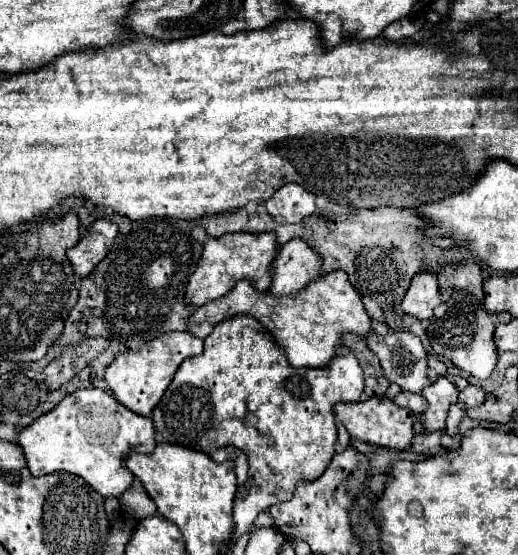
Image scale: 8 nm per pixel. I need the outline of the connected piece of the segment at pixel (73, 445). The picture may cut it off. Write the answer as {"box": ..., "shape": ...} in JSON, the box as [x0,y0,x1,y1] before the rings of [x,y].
{"box":[17,389,157,497],"shape":[[[79,389],[67,395],[49,413],[19,431],[17,443],[23,447],[33,477],[69,471],[83,477],[103,497],[121,497],[131,489],[135,477],[123,465],[125,459],[133,451],[151,453],[157,445],[153,421],[129,411],[103,389]]]}

